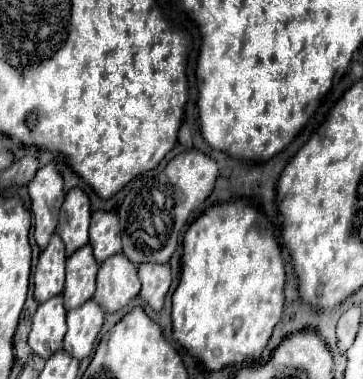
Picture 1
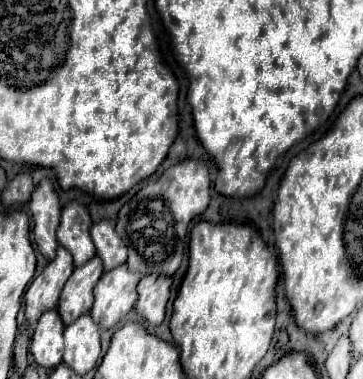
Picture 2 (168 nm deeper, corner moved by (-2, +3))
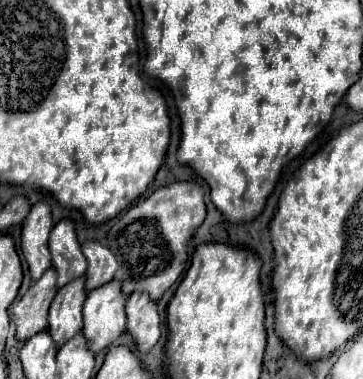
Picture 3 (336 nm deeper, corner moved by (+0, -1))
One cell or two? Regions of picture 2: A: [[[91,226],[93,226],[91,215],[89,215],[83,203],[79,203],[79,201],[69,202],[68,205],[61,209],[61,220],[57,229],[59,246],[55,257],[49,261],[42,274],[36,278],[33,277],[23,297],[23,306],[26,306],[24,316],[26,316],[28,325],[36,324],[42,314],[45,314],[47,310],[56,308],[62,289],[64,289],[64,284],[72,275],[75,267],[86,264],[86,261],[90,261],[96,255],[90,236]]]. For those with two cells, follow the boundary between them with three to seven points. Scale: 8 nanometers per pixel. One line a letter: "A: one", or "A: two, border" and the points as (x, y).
A: two, border (59, 246), (61, 245), (71, 255), (72, 263), (75, 266)

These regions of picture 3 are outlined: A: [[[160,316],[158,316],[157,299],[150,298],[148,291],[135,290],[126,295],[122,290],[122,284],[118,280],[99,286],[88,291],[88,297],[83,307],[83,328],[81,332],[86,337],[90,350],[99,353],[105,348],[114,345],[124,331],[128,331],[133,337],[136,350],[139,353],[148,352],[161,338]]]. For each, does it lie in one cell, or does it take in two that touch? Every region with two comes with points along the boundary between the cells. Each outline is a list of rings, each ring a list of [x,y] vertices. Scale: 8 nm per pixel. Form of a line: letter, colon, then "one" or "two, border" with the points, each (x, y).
A: two, border (129, 295), (124, 307), (127, 330)

